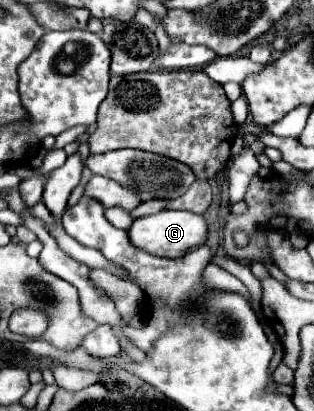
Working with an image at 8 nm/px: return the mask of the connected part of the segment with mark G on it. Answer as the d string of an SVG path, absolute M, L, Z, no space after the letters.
M162 210L152 216L136 218L132 222L132 226L128 228L128 238L136 248L140 248L152 256L180 258L190 248L206 242L206 222L200 214L192 214L192 212L184 212L184 210L182 212L180 210Z

